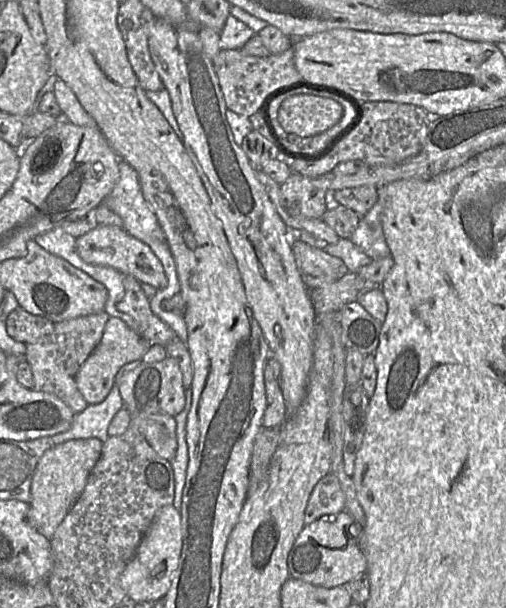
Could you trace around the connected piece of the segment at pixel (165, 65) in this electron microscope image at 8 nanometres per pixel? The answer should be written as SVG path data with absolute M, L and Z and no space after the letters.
M161 17L150 22L148 49L163 87L170 94L172 110L181 132L184 146L200 176L211 200L212 210L222 222L232 254L236 260L247 302L268 343L271 357L281 364L280 386L286 408L294 414L307 392L309 373L313 364L314 337L317 328L316 313L297 268L292 251L292 231L278 214L262 184L257 180L255 168L234 140L227 120L227 106L214 70L212 60L205 54L198 35L175 27Z

